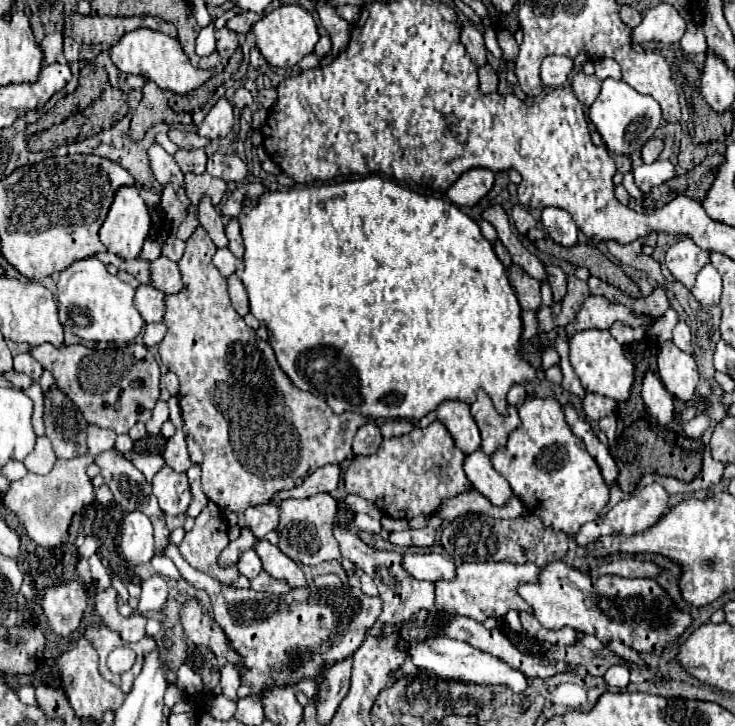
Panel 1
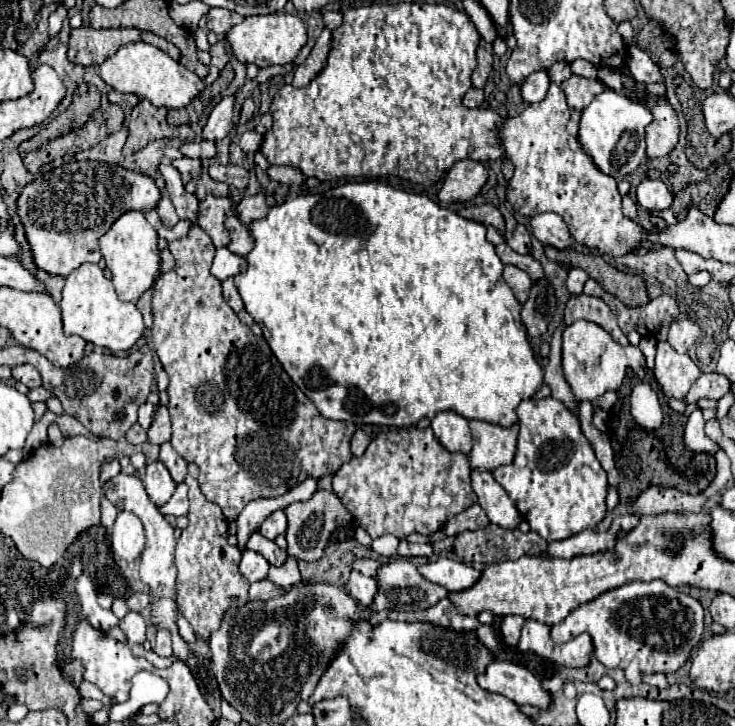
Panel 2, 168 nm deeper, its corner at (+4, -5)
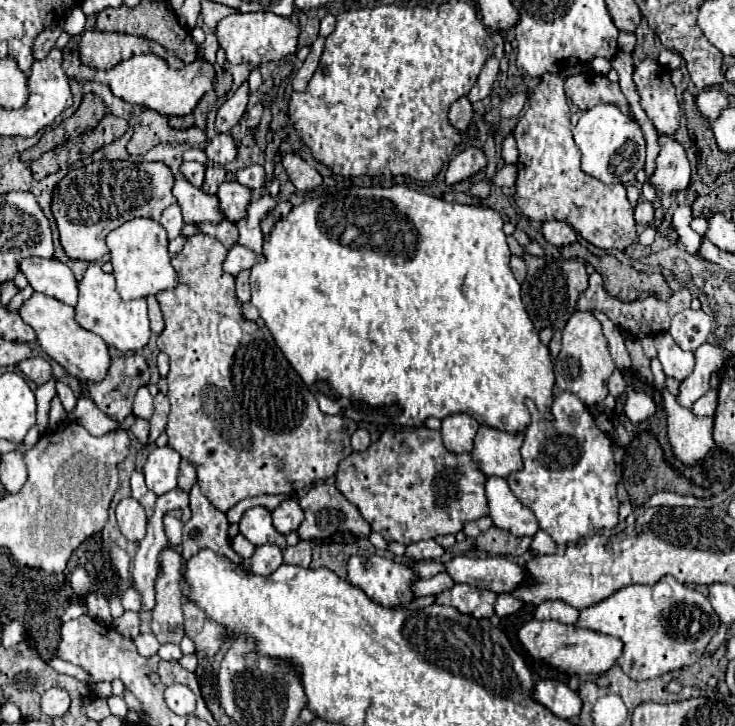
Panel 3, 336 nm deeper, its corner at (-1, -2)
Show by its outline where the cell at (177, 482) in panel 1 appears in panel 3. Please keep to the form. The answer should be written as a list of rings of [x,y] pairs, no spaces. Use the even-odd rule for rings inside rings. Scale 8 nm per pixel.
[[[169,446],[155,448],[143,466],[143,474],[145,474],[149,490],[161,496],[177,488],[179,462],[181,462],[181,456],[177,450],[171,450]]]

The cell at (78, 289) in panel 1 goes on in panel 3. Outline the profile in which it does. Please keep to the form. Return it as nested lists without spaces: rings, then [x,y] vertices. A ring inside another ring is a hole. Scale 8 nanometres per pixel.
[[[93,264],[79,282],[79,302],[75,306],[81,328],[99,334],[109,346],[121,352],[137,352],[149,344],[151,328],[147,316],[147,302],[143,298],[123,302],[113,286],[113,274],[105,274],[99,264]]]

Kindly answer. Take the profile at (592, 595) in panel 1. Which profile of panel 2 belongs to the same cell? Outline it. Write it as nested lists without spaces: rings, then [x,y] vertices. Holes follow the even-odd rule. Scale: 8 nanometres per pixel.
[[[632,581],[610,589],[572,609],[566,619],[550,627],[550,635],[556,645],[566,643],[580,633],[588,633],[594,641],[594,657],[600,663],[606,667],[626,669],[636,659],[642,673],[670,673],[680,669],[692,647],[700,643],[702,631],[702,605],[696,599],[672,589],[664,581]]]

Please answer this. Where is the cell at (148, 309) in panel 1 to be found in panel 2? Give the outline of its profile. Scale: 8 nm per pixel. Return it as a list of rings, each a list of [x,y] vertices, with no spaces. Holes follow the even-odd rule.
[[[130,211],[124,213],[114,221],[114,225],[100,237],[100,251],[106,259],[106,267],[112,271],[112,283],[116,287],[116,293],[122,301],[136,303],[140,295],[152,287],[156,281],[160,257],[158,257],[158,235],[154,227],[146,221],[142,211]]]

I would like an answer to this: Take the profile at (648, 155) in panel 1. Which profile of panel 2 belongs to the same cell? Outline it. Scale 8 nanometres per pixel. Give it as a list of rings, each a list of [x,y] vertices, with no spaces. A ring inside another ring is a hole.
[[[666,99],[652,103],[650,111],[654,115],[654,121],[646,127],[646,155],[650,159],[668,155],[676,143],[678,143],[678,119],[674,109],[668,105]]]

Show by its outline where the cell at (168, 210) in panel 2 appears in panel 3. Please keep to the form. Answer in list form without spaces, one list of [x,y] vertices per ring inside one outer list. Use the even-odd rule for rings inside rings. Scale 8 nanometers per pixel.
[[[173,204],[173,206],[165,208],[165,210],[163,210],[163,214],[161,214],[159,224],[167,230],[169,240],[177,238],[177,236],[181,234],[181,228],[185,226],[185,224],[183,224],[183,218],[181,218],[181,208],[179,208],[177,204]]]

